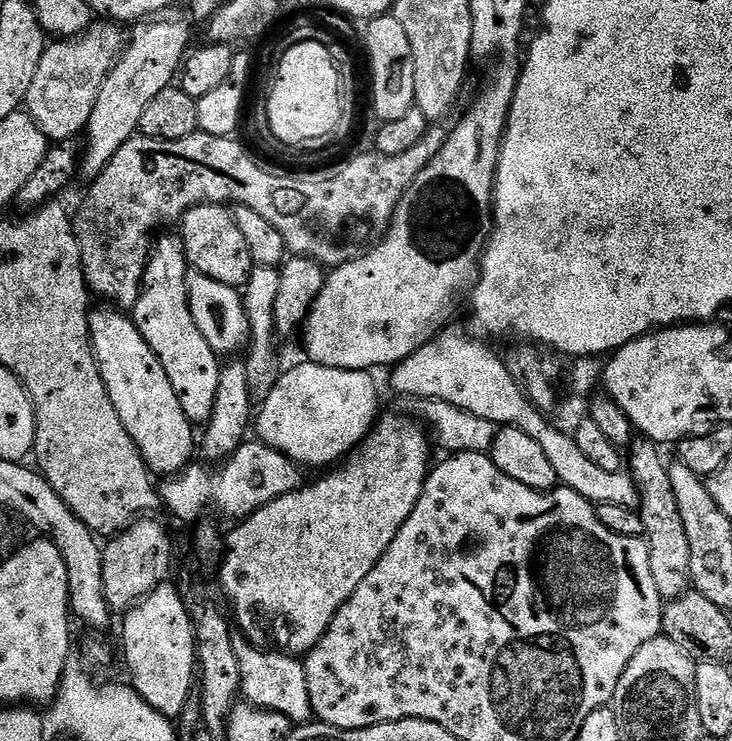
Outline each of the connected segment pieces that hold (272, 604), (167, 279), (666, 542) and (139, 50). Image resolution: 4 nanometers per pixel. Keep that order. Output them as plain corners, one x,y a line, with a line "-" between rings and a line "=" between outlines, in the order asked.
381,415
373,423
372,431
360,443
360,447
351,453
339,466
333,467
327,473
329,476
325,480
316,480
313,484
311,482
305,483
290,494
270,502
264,508
260,508
253,516
245,516
243,520
233,527
236,529
232,533
230,531
227,533
226,551
218,569
218,575
220,575
220,584
224,587
224,596
232,603
232,608
236,611
236,620
234,616
235,627
243,635
247,636
249,640
253,642
259,641
261,616
268,623
269,630
272,631
272,640
276,643
273,645
277,649
289,654
307,654
324,637
330,622
334,622
334,614
338,614
338,610
352,597
354,590
358,590
362,578
366,578
366,574
370,574
370,570
374,570
374,566
382,558
382,554
390,546
390,542
394,542
398,530
402,530
402,522
406,522
406,518
410,518
410,514
414,510
414,506
424,489
424,483
428,480
430,471
430,463
428,464
428,440
430,444
430,436
415,419
412,421
407,420
404,416
383,416
=
168,234
155,237
144,271
140,297
130,310
130,319
136,323
142,338
146,338
146,346
150,346
158,362
162,362
162,370
166,370
166,378
170,378
170,386
174,386
174,394
178,394
178,403
182,405
188,421
194,426
204,426
212,416
214,400
218,398
222,360
210,342
202,338
202,330
198,330
198,322
194,322
194,314
190,314
190,265
184,243
179,235
164,235
=
633,439
626,456
626,468
636,487
638,511
644,527
643,539
648,541
650,571
654,574
654,586
658,586
661,601
667,602
689,591
692,571
686,526
678,510
678,501
674,498
674,485
670,483
668,473
669,465
664,464
660,452
661,449
651,440
=
152,18
131,25
132,33
127,33
116,65
110,70
106,82
102,82
102,90
98,90
86,129
88,145
84,152
82,148
82,159
78,164
79,175
85,176
85,181
91,182
100,176
110,158
114,158
114,154
118,154
118,150
122,150
122,146
139,133
142,113
146,111
150,98
155,98
163,88
173,87
177,79
184,58
190,51
189,21
164,19
168,18

